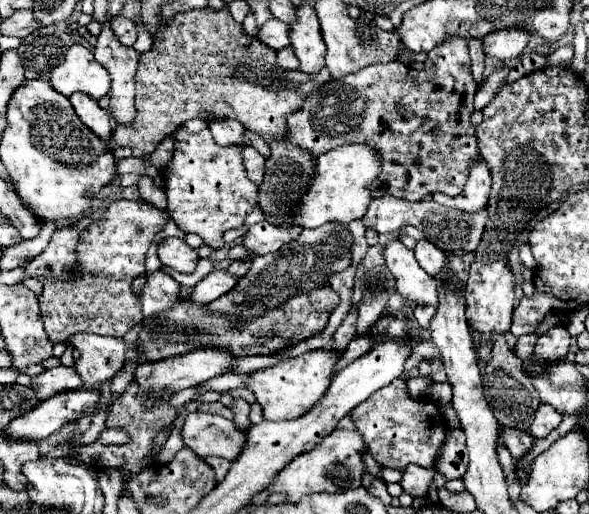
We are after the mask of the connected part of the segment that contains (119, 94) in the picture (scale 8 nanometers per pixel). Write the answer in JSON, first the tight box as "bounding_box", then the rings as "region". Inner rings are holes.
{"bounding_box":[95,22,139,124],"region":[[[105,22],[105,28],[101,36],[97,38],[95,48],[95,60],[111,74],[111,102],[109,110],[117,124],[131,124],[135,120],[135,70],[139,54],[135,48],[121,46],[111,34],[109,22]]]}

